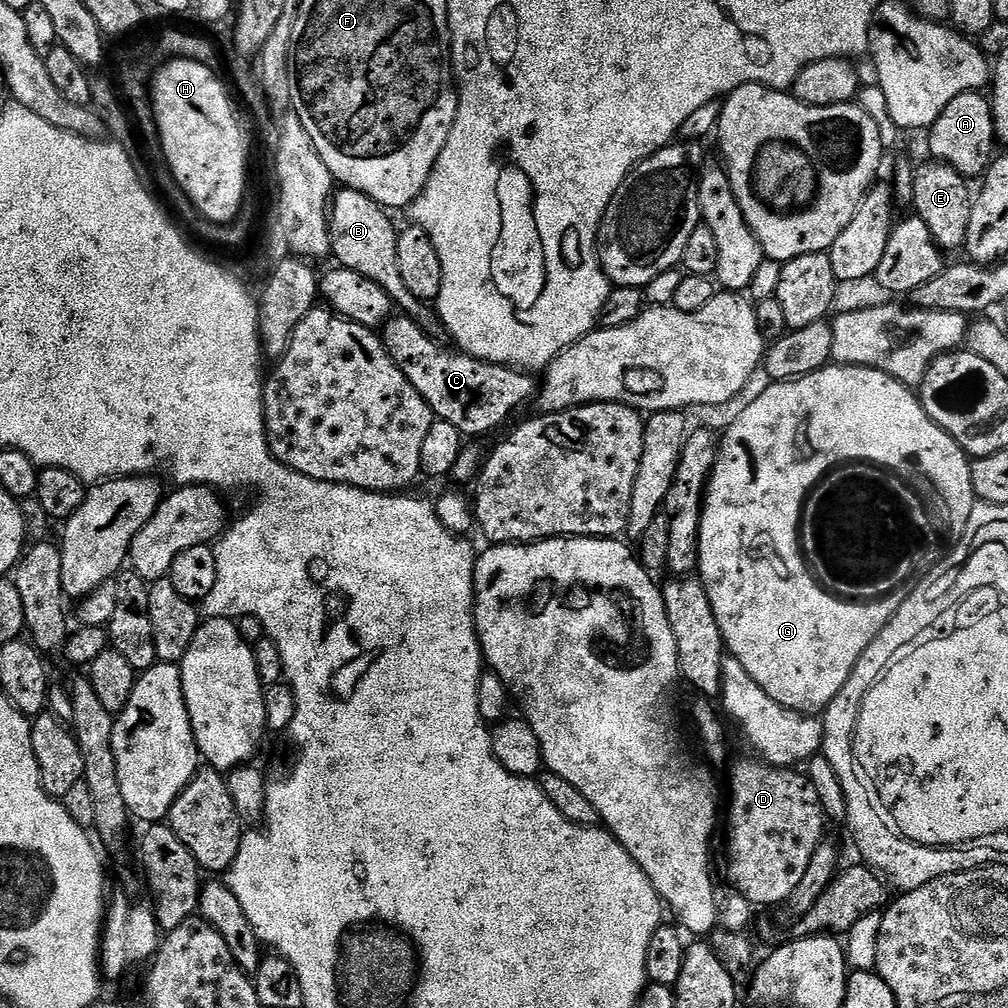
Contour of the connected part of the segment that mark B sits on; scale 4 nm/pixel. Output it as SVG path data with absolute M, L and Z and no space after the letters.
M341 187L330 201L328 213L328 237L332 240L331 255L336 256L335 263L342 268L349 268L366 278L371 278L390 294L393 305L401 313L407 314L412 321L432 339L443 341L446 333L444 324L435 311L425 301L414 298L398 271L398 228L392 225L387 211L370 199L366 194L353 188Z

